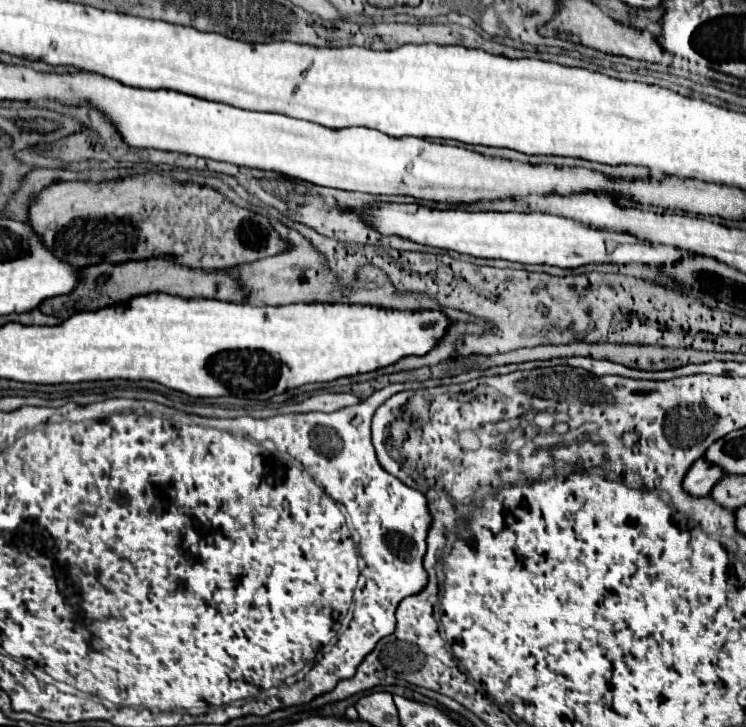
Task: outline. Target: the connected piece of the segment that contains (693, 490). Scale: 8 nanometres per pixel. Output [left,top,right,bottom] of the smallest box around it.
[683,459,723,497]

